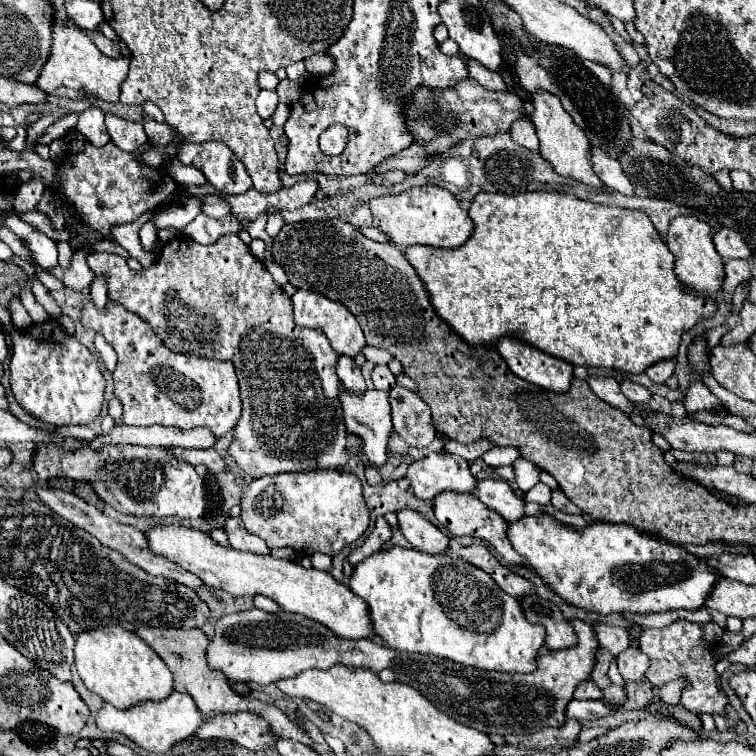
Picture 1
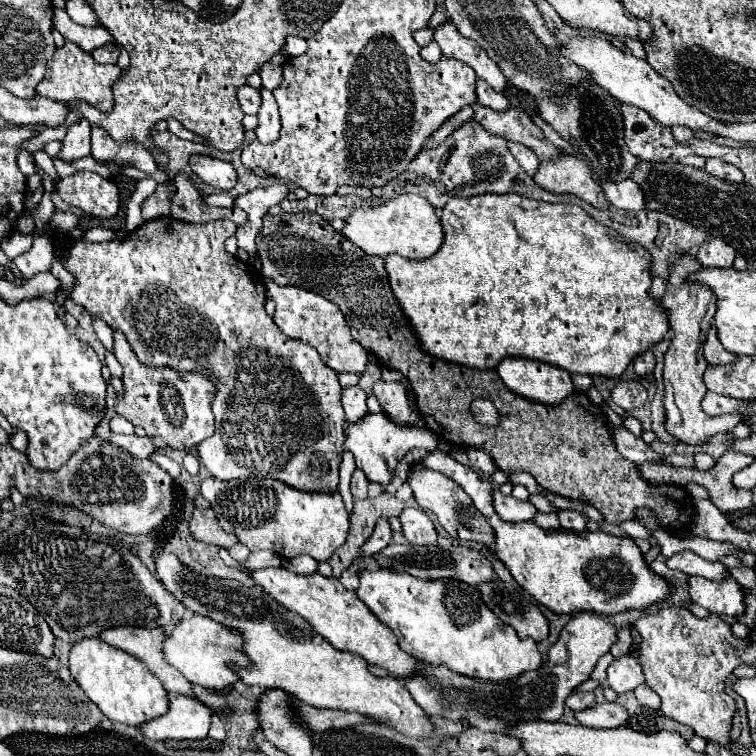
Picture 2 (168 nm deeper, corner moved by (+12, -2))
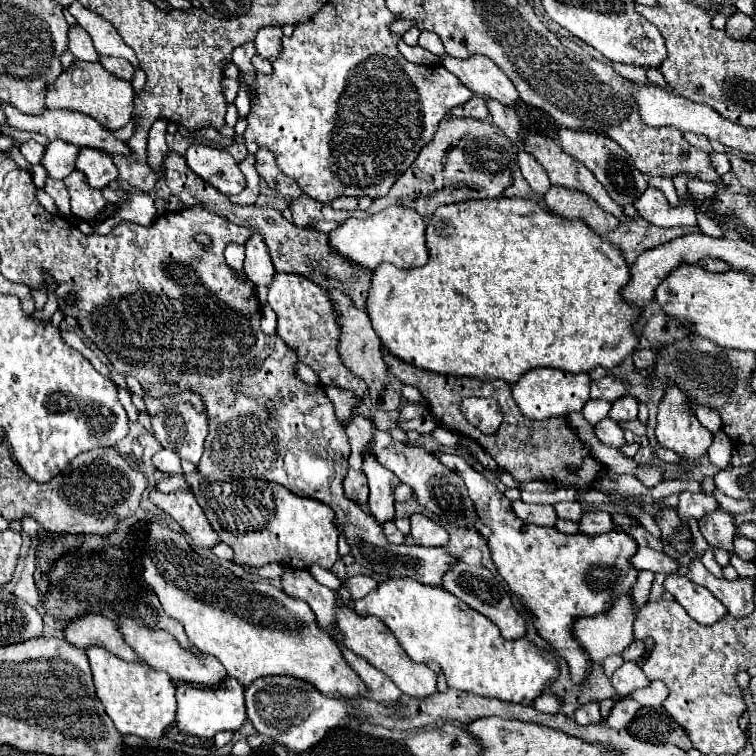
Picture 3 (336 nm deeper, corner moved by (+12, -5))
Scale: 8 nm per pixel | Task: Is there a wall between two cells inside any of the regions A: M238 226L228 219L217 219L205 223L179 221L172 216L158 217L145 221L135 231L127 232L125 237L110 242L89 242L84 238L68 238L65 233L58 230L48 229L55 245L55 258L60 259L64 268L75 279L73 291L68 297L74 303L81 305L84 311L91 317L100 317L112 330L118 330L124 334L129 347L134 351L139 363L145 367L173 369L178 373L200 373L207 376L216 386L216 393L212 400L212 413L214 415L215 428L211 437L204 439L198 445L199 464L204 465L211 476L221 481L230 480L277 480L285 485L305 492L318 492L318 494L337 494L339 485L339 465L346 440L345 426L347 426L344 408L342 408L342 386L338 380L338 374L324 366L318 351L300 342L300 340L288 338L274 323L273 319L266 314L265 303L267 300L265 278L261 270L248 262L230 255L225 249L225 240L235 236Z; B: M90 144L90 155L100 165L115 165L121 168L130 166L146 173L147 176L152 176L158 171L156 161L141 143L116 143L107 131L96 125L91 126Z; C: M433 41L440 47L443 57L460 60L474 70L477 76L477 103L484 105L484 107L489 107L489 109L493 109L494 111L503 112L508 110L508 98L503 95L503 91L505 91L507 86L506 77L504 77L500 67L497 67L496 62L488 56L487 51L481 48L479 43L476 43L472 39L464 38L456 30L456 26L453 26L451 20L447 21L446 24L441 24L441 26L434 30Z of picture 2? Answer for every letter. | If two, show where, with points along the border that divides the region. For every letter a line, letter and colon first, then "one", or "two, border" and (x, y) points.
A: one
B: one
C: two, border (477, 80), (483, 80), (494, 90), (502, 93)

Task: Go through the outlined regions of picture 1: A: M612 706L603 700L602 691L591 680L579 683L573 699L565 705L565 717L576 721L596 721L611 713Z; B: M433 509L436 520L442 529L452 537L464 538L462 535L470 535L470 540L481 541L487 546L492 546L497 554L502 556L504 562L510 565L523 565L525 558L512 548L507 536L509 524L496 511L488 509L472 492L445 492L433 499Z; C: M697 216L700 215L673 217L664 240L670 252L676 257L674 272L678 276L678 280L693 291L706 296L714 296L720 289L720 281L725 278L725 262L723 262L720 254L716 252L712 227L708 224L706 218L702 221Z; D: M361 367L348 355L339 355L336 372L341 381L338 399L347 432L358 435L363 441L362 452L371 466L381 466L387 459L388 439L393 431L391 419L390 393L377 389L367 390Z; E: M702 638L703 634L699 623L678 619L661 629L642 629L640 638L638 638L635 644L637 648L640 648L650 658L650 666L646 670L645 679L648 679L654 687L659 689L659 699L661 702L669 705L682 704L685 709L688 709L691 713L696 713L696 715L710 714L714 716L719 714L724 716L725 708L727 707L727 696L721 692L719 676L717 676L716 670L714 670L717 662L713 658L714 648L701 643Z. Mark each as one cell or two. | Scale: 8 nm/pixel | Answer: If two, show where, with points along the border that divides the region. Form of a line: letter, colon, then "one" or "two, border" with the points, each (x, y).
A: two, border (573, 698), (600, 698), (602, 700)
B: one
C: one
D: two, border (341, 386), (343, 385), (355, 392), (367, 391)
E: two, border (659, 689), (665, 683), (675, 678), (685, 678), (687, 685), (680, 692), (679, 703)

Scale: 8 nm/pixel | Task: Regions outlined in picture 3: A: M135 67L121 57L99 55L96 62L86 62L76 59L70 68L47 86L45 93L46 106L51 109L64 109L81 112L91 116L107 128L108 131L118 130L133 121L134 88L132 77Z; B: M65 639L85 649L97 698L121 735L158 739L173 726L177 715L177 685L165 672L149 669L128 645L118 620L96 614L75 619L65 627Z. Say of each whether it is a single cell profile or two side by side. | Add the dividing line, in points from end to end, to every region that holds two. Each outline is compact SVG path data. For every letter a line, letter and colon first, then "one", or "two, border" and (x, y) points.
A: two, border (96, 61), (111, 73), (131, 81)
B: two, border (84, 648), (88, 645), (99, 645), (121, 659), (143, 663)

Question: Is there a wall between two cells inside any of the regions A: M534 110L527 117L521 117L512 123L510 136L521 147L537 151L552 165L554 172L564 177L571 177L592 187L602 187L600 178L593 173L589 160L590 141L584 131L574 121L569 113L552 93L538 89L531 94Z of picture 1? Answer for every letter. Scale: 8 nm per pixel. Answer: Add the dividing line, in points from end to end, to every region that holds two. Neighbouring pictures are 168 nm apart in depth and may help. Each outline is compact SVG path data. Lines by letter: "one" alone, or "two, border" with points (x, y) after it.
A: two, border (526, 117), (531, 121), (535, 129), (539, 151)

